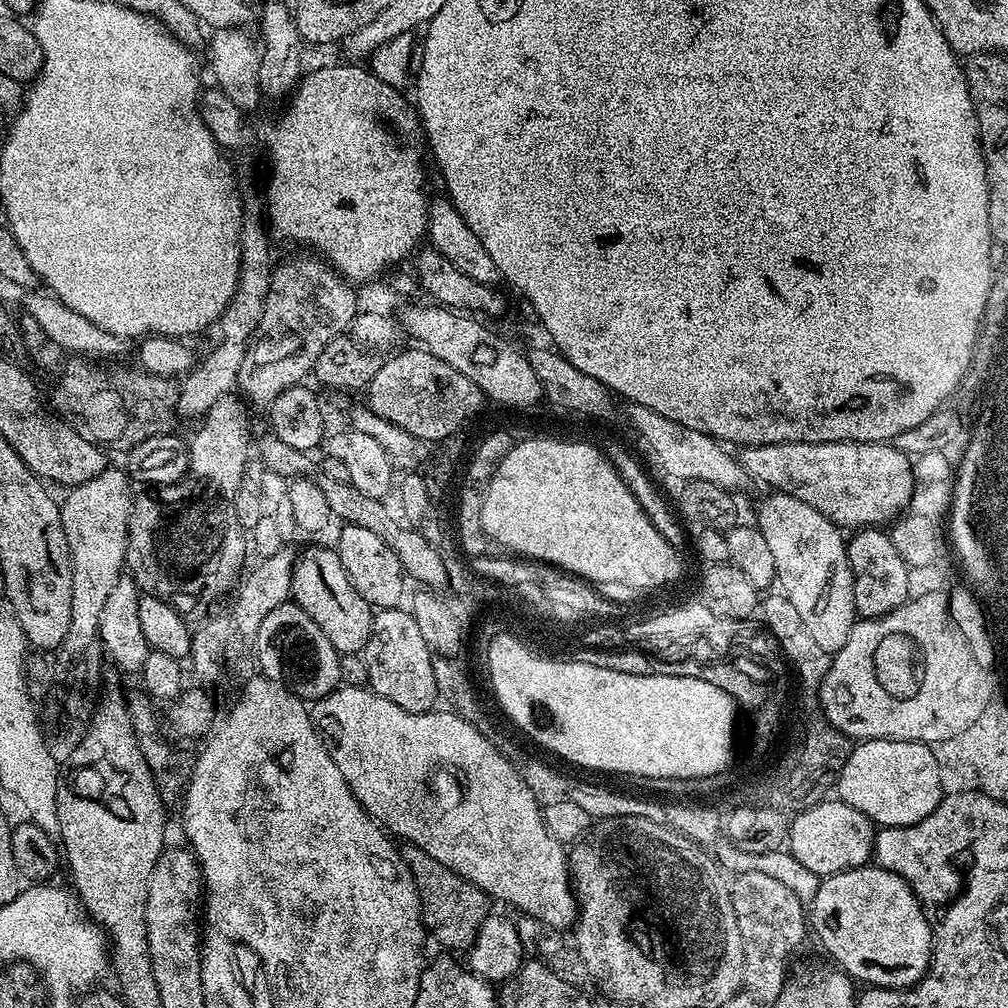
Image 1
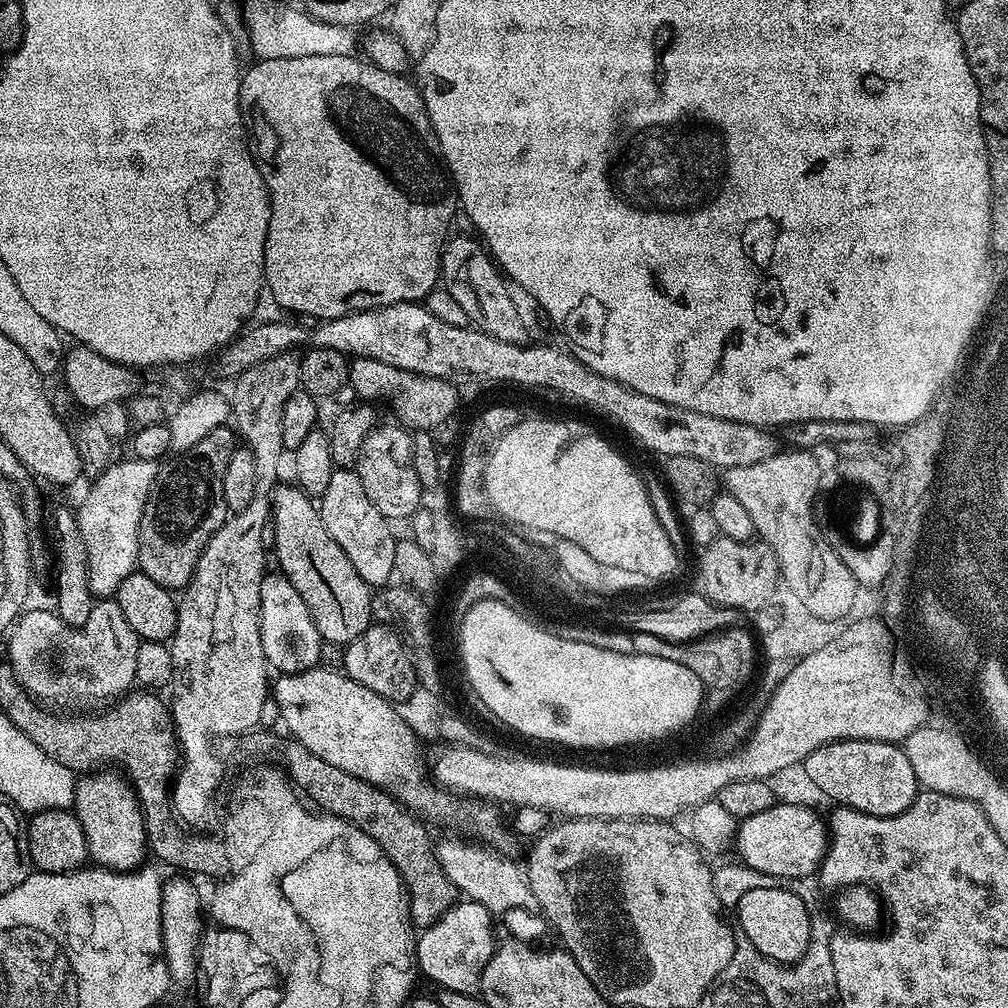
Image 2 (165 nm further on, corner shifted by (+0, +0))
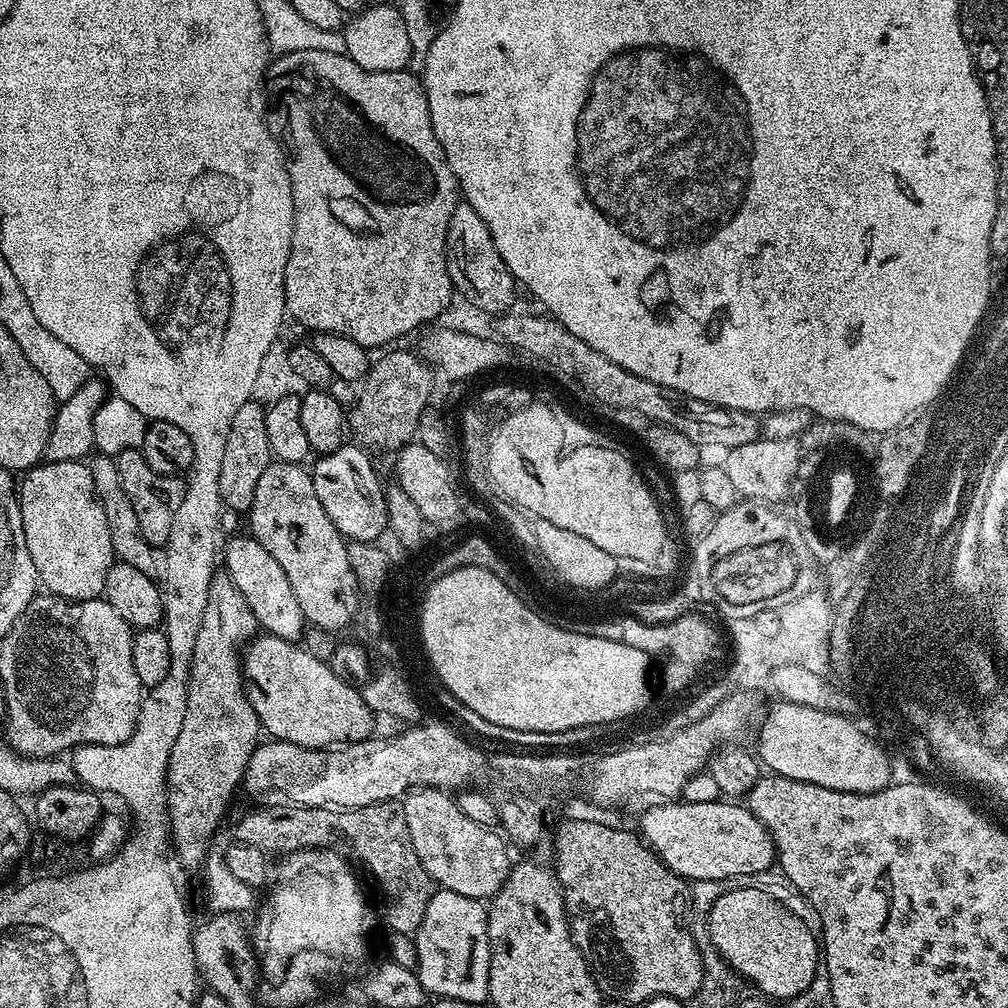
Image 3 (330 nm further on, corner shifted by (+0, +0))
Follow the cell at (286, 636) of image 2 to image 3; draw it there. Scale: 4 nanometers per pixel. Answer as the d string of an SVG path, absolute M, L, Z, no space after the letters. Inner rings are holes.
M251 534L236 536L222 548L222 568L226 575L238 586L242 598L246 598L246 606L254 614L257 625L267 635L277 636L283 640L299 641L304 635L306 621L302 614L302 606L298 606L298 597L290 587L290 581L282 566L274 559L274 554L266 550Z

